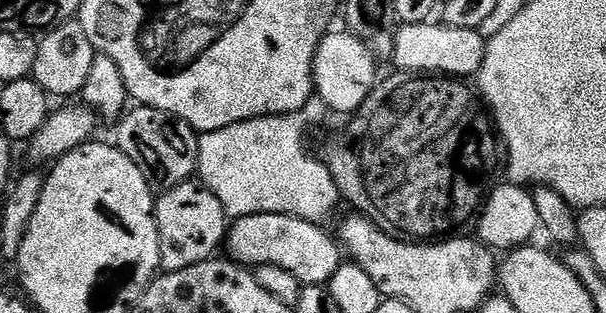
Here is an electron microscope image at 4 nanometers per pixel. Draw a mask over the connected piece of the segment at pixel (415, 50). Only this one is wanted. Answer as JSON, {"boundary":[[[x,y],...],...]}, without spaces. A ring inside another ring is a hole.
{"boundary":[[[428,23],[425,25],[403,25],[395,35],[395,56],[393,64],[396,70],[412,75],[450,75],[456,79],[474,78],[483,66],[483,56],[487,50],[478,29],[462,29],[446,23]]]}

